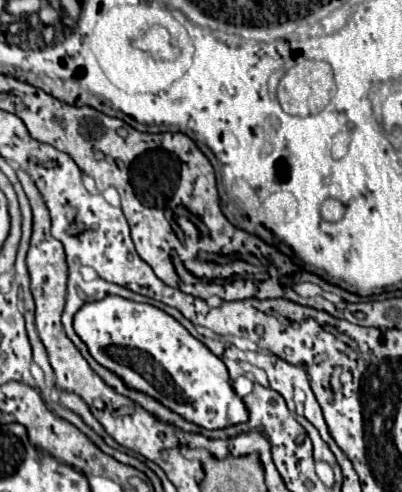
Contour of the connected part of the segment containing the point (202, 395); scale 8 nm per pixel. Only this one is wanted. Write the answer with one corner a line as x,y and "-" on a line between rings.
110,295
104,297
102,301
86,303
74,317
74,329
80,335
80,339
88,345
92,357
100,365
120,375
126,385
132,385
132,389
140,389
150,397
156,397
162,405
180,413
186,421
192,421
204,429
224,429
228,425
236,425
248,419
248,411
244,409
242,399
234,393
230,385
230,375
226,371
226,365
168,313
146,303
134,303

